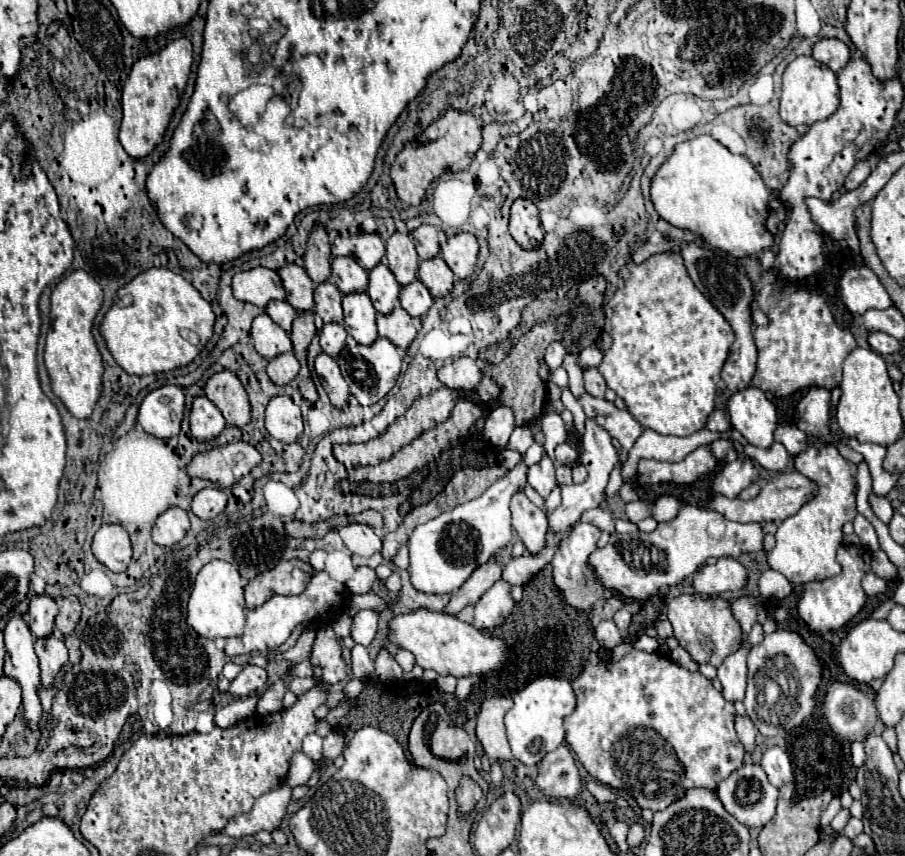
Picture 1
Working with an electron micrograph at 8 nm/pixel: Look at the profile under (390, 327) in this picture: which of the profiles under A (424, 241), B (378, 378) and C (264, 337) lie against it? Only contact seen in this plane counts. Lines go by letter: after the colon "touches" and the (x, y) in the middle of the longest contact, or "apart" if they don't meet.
A: apart
B: touches (392, 343)
C: apart

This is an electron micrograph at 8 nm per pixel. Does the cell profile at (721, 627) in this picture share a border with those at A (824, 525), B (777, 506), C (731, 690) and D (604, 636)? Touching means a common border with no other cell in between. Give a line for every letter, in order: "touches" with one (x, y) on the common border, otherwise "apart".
A: apart
B: apart
C: touches (729, 654)
D: apart

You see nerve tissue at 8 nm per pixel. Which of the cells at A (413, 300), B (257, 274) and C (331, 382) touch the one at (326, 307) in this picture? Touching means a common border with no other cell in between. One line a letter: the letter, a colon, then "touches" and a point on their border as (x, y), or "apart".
A: apart
B: apart
C: apart

